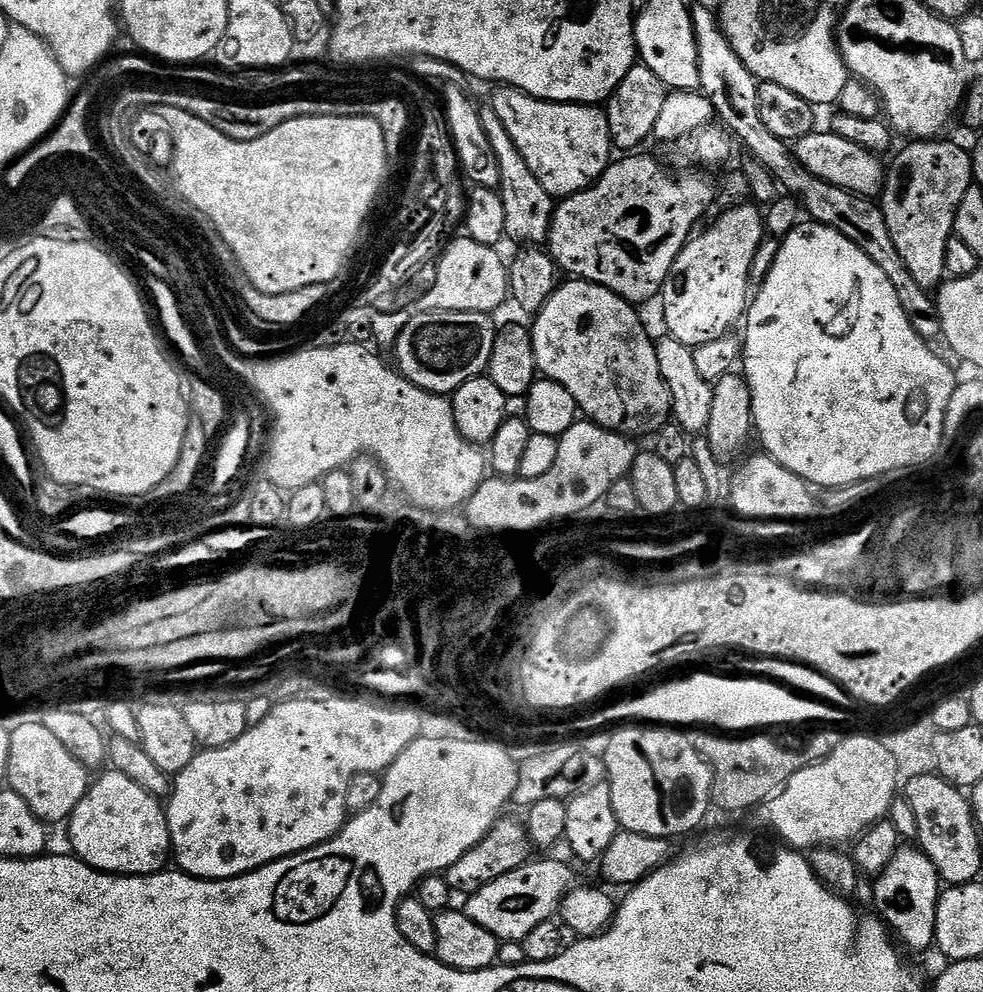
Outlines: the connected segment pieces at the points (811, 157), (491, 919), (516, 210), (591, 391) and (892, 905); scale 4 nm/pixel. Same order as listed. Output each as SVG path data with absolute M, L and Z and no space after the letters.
M813 130L806 138L795 141L794 155L796 161L810 174L814 174L820 180L828 184L838 186L847 192L853 192L859 196L876 198L883 193L886 164L877 153L866 150L830 130Z
M532 858L520 868L510 870L510 874L502 874L502 878L494 878L494 882L482 886L482 890L471 893L466 911L470 919L494 934L497 940L521 942L534 926L559 913L560 903L573 886L572 872L562 861Z
M491 106L480 108L482 130L486 130L486 138L490 138L490 146L494 150L494 158L498 158L500 171L500 187L498 189L502 198L502 210L506 210L505 237L513 240L516 246L543 245L548 239L548 231L552 225L554 211L554 197L538 182L534 170L526 166L526 158L518 154L518 146L514 146L514 138L502 126L498 114L494 114Z
M568 278L563 281L557 288L556 292L549 298L541 310L534 316L530 324L532 333L532 341L534 342L534 354L536 355L536 367L541 377L558 382L562 386L566 386L566 390L570 390L570 394L574 394L574 402L577 409L593 424L609 428L612 432L622 432L625 434L633 434L632 432L648 432L659 429L661 425L669 419L672 411L672 399L668 393L666 382L662 378L662 374L658 370L658 354L653 337L648 337L648 332L644 329L644 324L640 321L640 316L635 307L628 301L622 299L618 294L614 294L610 290L606 290L600 284L591 284L588 280L577 280Z
M901 846L882 874L875 877L874 883L874 908L879 919L888 925L891 935L912 952L924 952L928 947L931 949L936 943L936 911L942 881L928 855L921 852L919 847Z

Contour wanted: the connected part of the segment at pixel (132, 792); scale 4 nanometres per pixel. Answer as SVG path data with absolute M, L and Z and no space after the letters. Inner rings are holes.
M108 770L100 775L104 774L91 781L82 802L78 802L66 821L68 840L73 848L71 851L96 871L110 872L114 876L153 876L156 872L165 871L167 864L164 863L167 860L169 863L172 851L165 805L157 797L146 794L142 786L130 782L126 774Z

